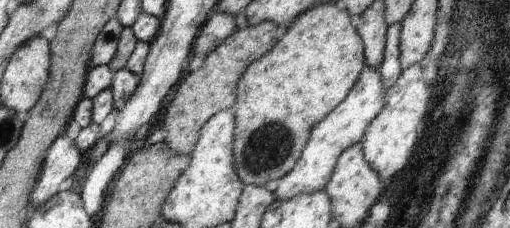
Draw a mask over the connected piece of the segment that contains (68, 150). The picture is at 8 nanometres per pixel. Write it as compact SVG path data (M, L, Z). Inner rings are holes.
M63 130L48 151L44 172L40 175L32 200L41 207L48 199L60 192L64 180L76 174L76 170L85 162L83 152L77 147L76 141Z

